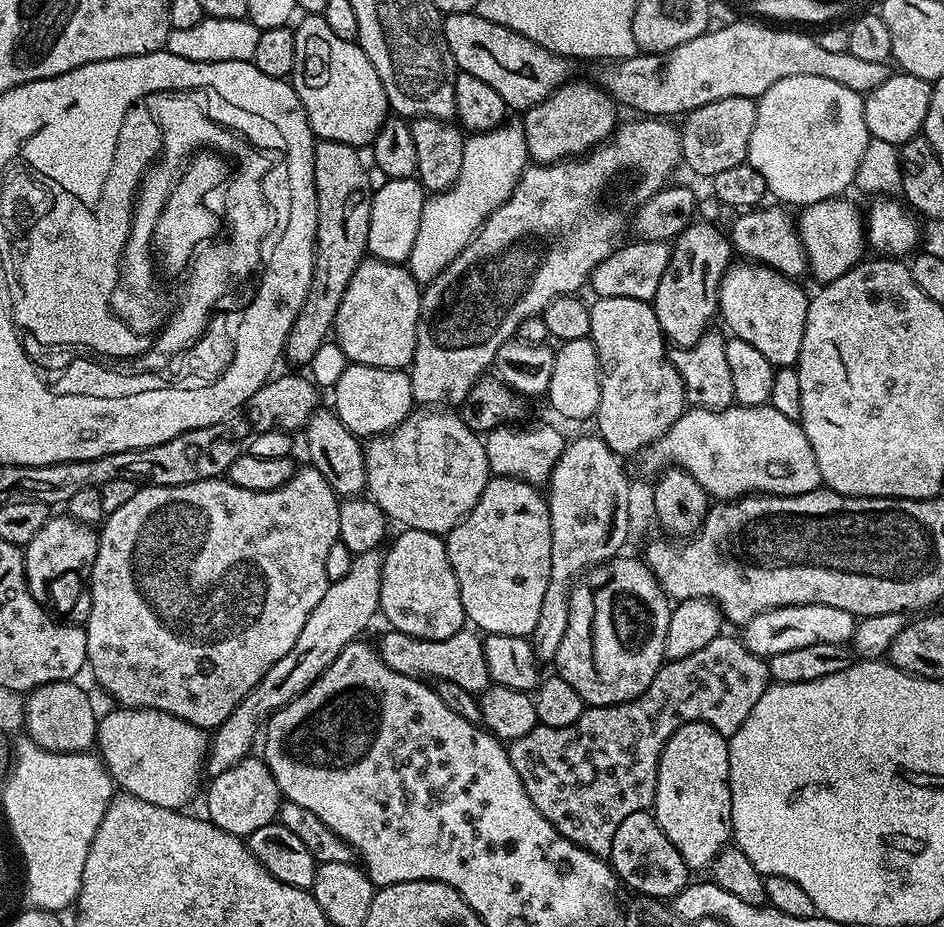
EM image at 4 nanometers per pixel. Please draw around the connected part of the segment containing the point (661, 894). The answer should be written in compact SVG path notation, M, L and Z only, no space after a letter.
M651 811L630 814L630 818L623 820L622 826L614 830L614 842L610 846L607 859L617 877L627 887L629 884L634 891L640 892L636 894L644 898L664 902L674 898L690 883L690 870L682 854L678 854L674 842L666 838L662 826L658 826L656 817Z

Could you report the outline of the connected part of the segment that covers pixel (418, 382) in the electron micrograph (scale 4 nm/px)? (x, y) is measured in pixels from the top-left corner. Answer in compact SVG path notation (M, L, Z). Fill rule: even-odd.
M632 118L619 125L616 131L608 137L602 144L595 145L591 150L577 155L575 158L565 158L555 160L553 164L543 162L532 162L527 165L520 176L517 185L514 186L513 193L497 209L486 217L484 224L477 230L475 236L469 241L467 246L457 254L453 260L445 266L437 276L423 285L420 294L420 313L418 314L418 334L416 335L416 345L410 365L410 375L412 377L412 399L420 406L459 406L463 404L466 394L485 375L484 372L493 367L496 363L498 346L502 342L515 337L518 326L522 326L522 321L531 316L539 316L543 313L550 302L559 296L571 296L579 293L580 287L589 283L594 266L602 262L611 252L616 251L625 243L624 231L629 231L633 223L636 211L643 206L656 192L663 192L666 185L673 179L672 171L676 168L676 163L681 163L680 155L680 128L675 123L664 118Z

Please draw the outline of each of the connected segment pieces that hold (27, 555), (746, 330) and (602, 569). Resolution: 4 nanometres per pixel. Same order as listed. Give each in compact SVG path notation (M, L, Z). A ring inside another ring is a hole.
M61 514L53 515L30 538L30 542L23 545L24 554L24 577L32 595L44 598L48 592L48 583L64 576L67 572L76 572L79 568L87 569L94 562L98 554L98 542L100 541L97 529L90 524L78 522L72 516Z
M755 262L729 264L720 283L718 316L724 319L723 327L742 342L750 342L776 368L795 365L802 350L810 296L796 284L795 279Z
M621 554L613 556L611 560L606 560L602 564L589 568L573 583L572 593L570 594L570 622L566 622L566 638L562 638L562 646L558 646L558 654L554 661L555 671L566 682L570 682L570 686L574 686L574 690L578 690L578 694L582 694L585 705L601 708L602 706L610 706L611 704L624 704L627 700L637 700L645 690L650 686L650 682L654 682L654 674L658 674L658 670L666 663L664 650L666 648L666 629L670 626L670 614L673 605L670 603L668 596L662 590L662 586L657 582L652 569L648 567L643 559L635 560L632 556Z

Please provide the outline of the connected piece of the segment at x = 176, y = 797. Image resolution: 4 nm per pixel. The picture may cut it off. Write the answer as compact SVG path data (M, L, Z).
M116 706L113 707L113 709L113 712L108 712L105 716L103 713L103 715L99 717L96 726L96 744L98 745L98 752L108 769L108 773L112 776L113 781L115 781L119 787L121 784L121 786L124 787L121 789L129 795L138 796L148 802L154 802L155 805L162 806L163 808L175 808L177 810L183 809L185 807L184 803L195 794L196 787L200 784L200 772L202 776L202 769L206 764L210 740L206 735L205 729L194 726L190 722L186 722L174 714L163 712L158 708L125 708L123 706Z

